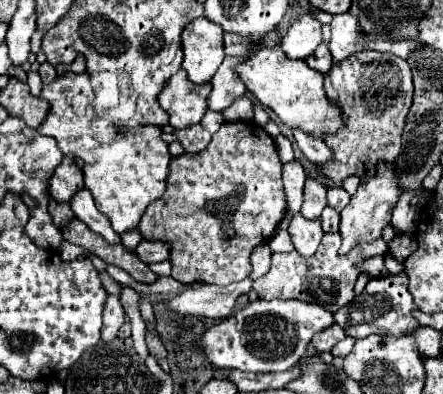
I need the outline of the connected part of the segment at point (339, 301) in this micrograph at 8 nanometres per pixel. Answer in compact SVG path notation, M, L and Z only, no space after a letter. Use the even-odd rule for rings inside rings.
M332 232L332 234L324 234L318 250L310 258L304 258L296 250L288 254L272 254L272 266L262 278L254 280L254 290L264 300L298 298L304 302L326 306L330 312L338 312L342 306L350 304L354 298L354 284L356 284L356 278L360 276L360 270L356 264L376 254L386 254L388 244L382 238L378 238L374 242L354 246L354 250L350 250L344 256L338 254L338 250L340 250L340 232Z

